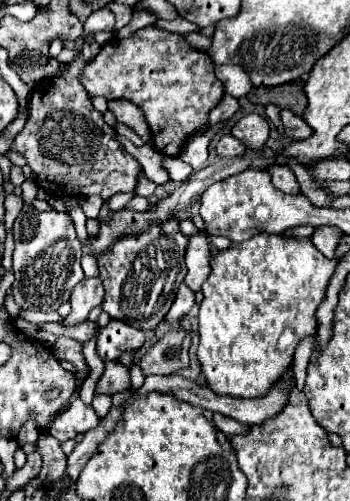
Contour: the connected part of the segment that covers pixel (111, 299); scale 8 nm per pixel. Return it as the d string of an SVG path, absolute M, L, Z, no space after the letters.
M150 227L144 235L120 239L116 247L108 249L100 259L100 279L104 283L106 295L102 309L118 321L140 327L142 331L154 329L168 313L176 291L186 275L184 253L188 247L188 237L180 231L166 235L160 227Z

